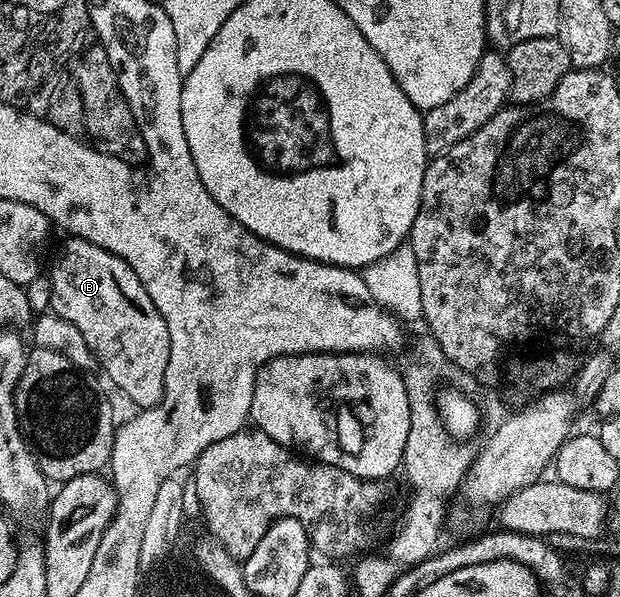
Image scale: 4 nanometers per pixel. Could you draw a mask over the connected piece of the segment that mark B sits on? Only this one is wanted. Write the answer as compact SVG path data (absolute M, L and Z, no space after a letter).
M67 238L49 275L50 311L81 330L101 372L103 368L140 409L159 403L165 390L165 366L169 366L169 326L165 326L165 318L153 306L139 276L117 254L81 238Z

